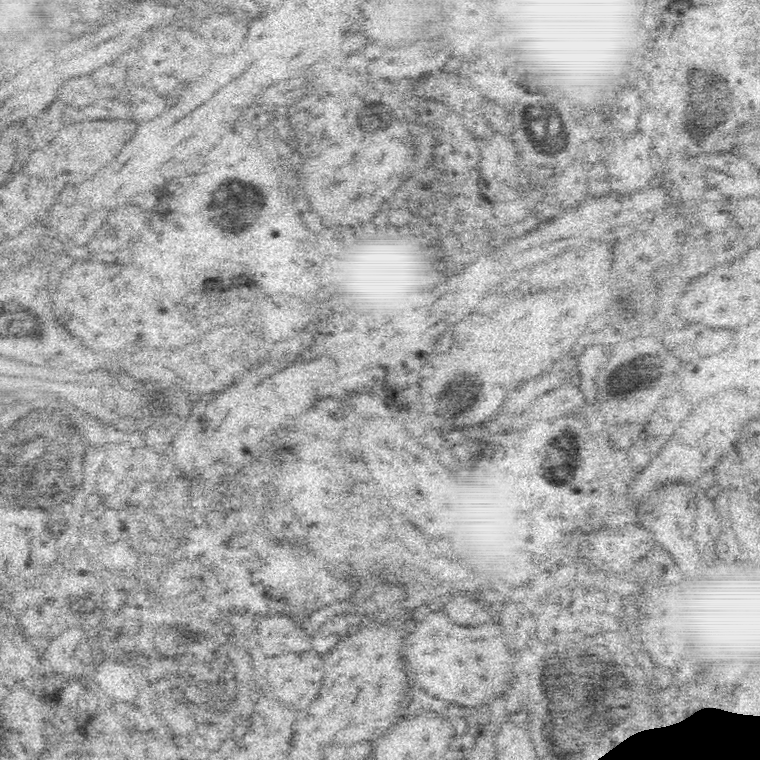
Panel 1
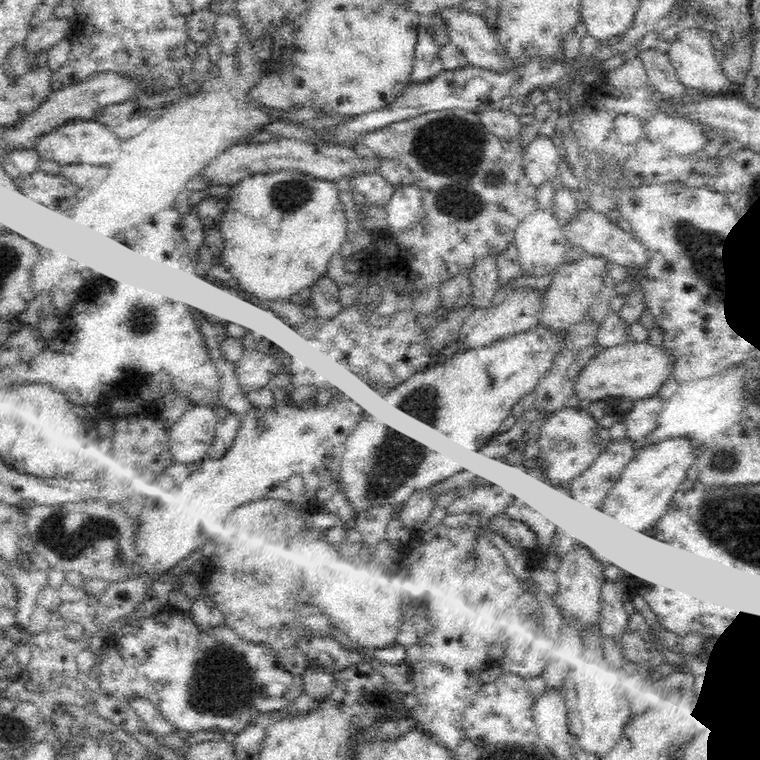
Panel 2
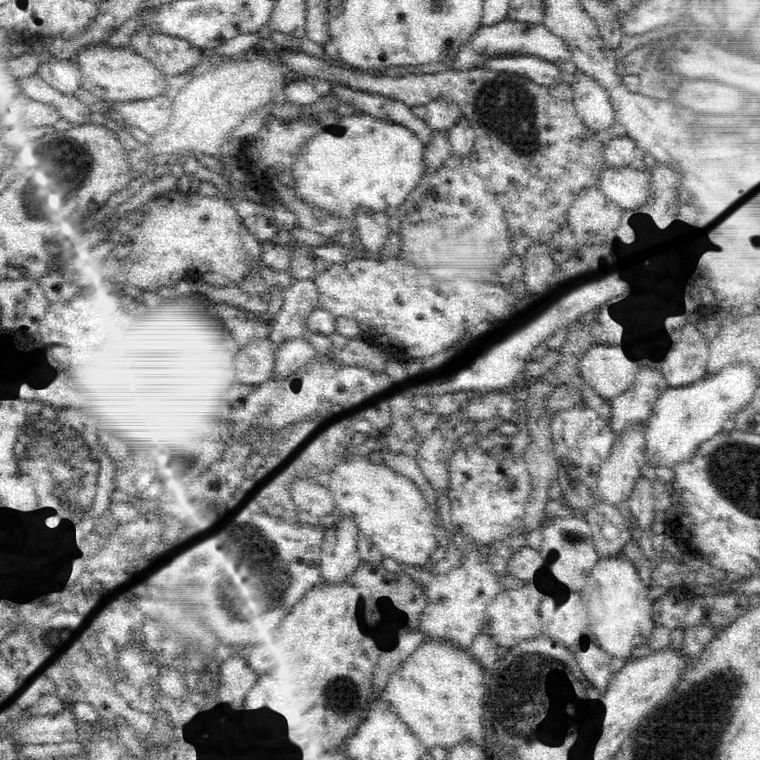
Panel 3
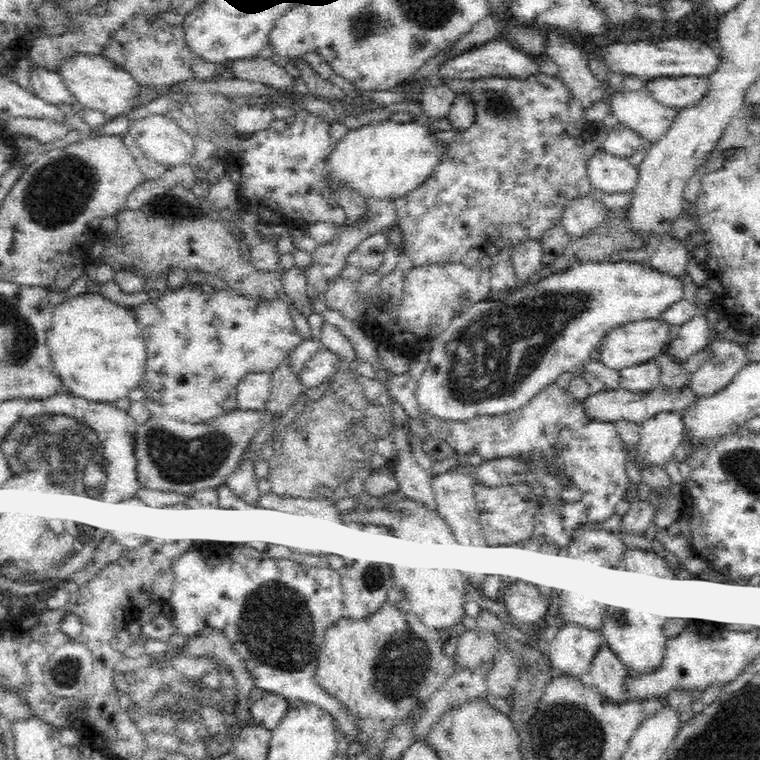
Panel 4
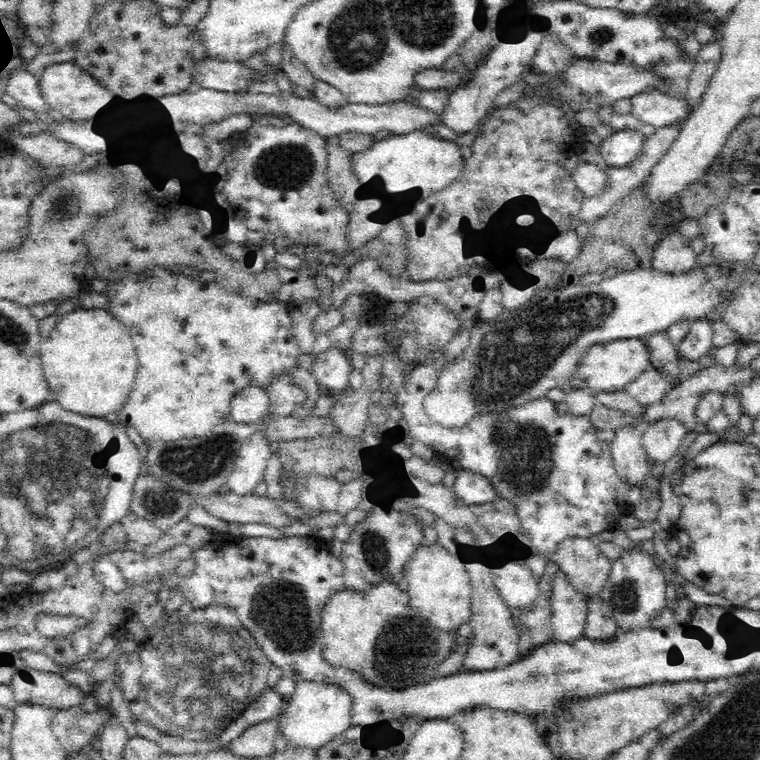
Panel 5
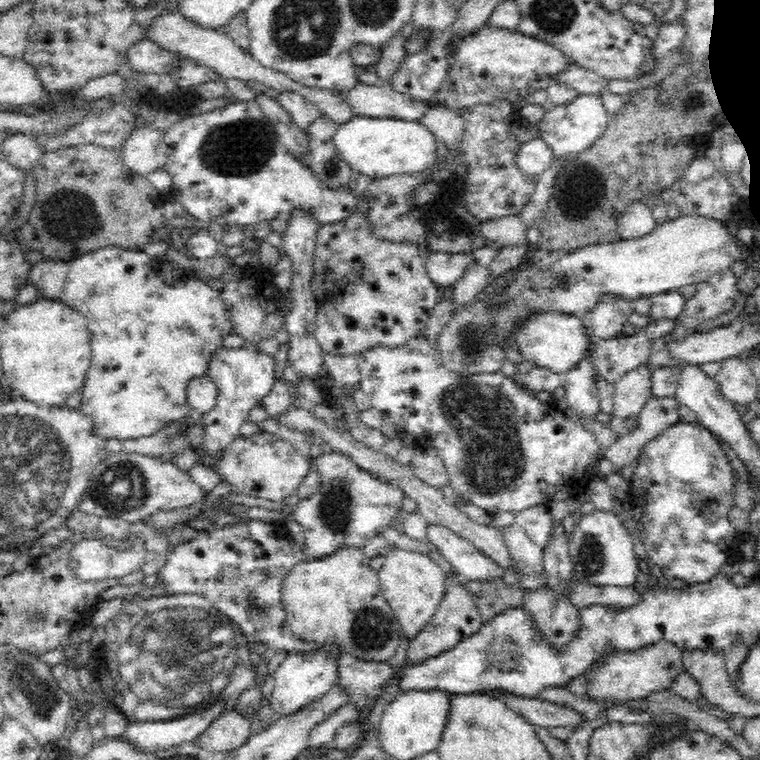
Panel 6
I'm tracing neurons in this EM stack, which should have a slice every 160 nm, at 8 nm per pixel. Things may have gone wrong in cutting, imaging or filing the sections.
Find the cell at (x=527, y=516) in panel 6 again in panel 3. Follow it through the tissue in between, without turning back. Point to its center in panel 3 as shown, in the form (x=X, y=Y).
(x=568, y=547)

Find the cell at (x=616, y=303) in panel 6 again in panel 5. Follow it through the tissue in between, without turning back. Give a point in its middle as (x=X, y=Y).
(x=665, y=360)

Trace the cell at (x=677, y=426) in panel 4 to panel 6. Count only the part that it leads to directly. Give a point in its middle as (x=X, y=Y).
(x=631, y=394)

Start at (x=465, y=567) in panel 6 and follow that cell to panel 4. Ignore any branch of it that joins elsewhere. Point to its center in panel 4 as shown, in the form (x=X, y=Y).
(x=524, y=603)

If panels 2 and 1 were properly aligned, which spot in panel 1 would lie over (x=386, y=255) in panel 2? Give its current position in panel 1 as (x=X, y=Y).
(x=466, y=179)

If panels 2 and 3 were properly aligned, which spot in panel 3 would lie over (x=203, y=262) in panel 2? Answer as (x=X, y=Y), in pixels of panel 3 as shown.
(x=257, y=200)

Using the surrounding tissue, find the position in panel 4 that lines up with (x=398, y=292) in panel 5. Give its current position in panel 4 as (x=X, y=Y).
(x=400, y=277)

